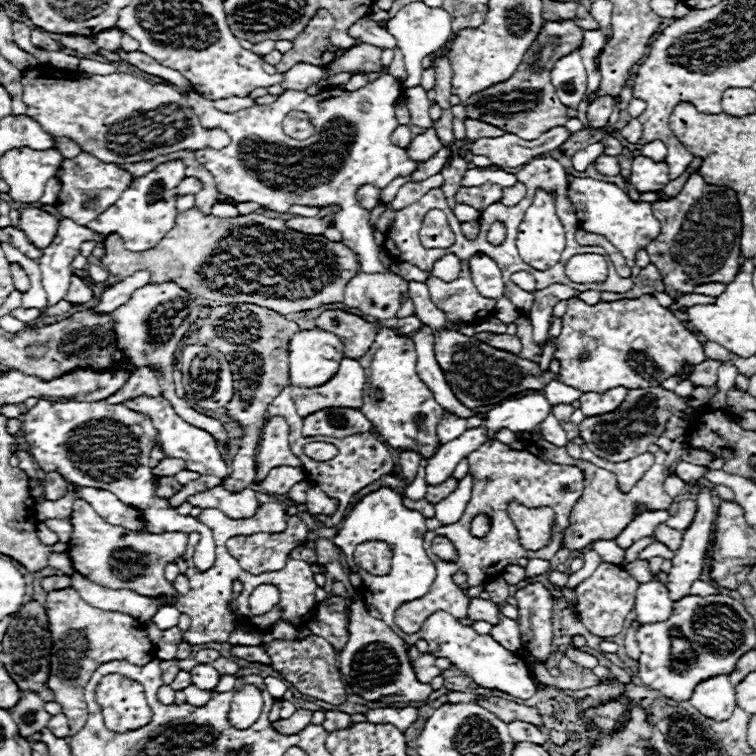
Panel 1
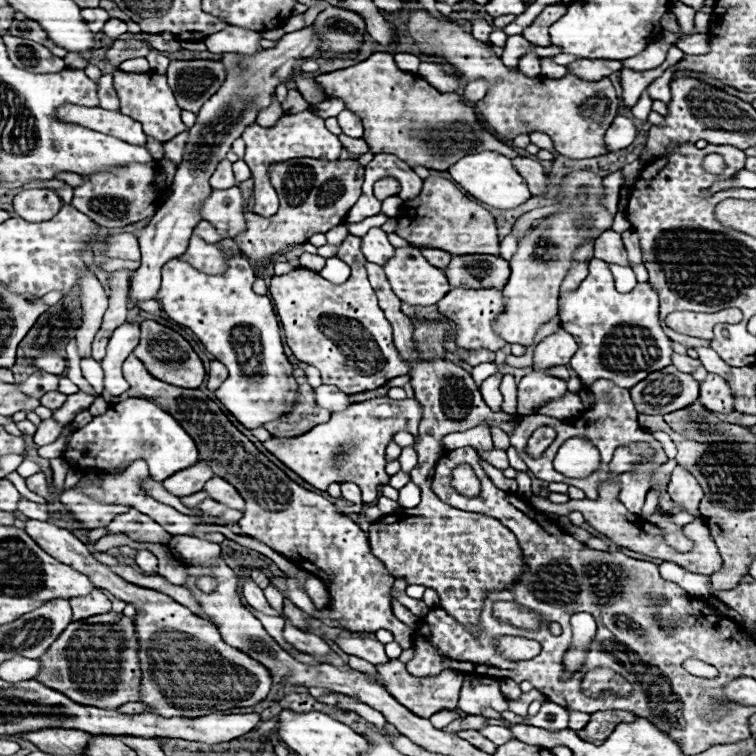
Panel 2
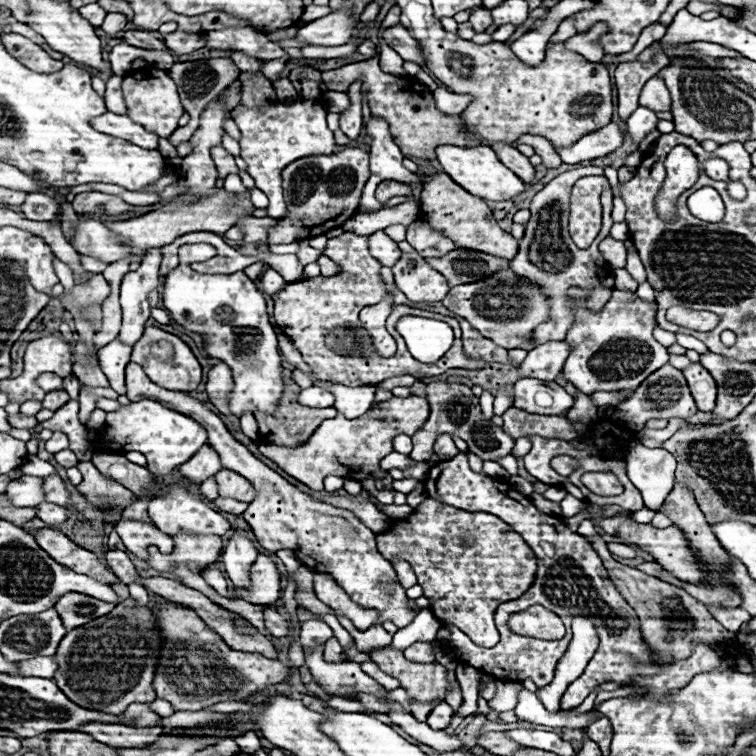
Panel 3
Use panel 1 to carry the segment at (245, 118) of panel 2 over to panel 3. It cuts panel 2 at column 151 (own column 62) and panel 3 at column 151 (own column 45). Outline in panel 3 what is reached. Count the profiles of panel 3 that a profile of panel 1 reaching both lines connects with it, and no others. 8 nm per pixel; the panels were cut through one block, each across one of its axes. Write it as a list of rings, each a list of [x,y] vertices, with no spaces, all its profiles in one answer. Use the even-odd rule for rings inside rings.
[[[150,248],[146,250],[140,268],[122,278],[120,302],[124,310],[124,320],[122,320],[122,330],[118,334],[118,340],[122,340],[122,344],[130,346],[136,344],[146,330],[146,322],[150,318],[148,292],[160,288],[158,282],[160,262],[162,262],[160,248]]]

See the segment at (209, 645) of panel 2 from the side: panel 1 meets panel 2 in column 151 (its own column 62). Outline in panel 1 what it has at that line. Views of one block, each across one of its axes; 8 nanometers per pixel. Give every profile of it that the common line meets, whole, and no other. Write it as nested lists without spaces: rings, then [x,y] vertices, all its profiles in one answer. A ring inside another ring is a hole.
[[[74,588],[48,592],[46,612],[50,622],[50,632],[54,638],[52,666],[50,666],[52,678],[48,684],[56,694],[56,702],[62,704],[62,712],[68,716],[70,734],[76,734],[82,730],[88,718],[82,694],[92,672],[108,660],[128,660],[132,664],[144,666],[156,658],[156,646],[152,646],[144,630],[144,624],[140,624],[136,618],[122,612],[92,608],[80,598],[78,590]]]

